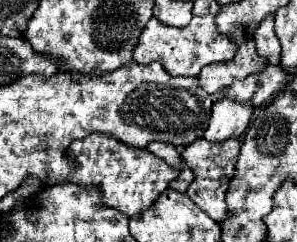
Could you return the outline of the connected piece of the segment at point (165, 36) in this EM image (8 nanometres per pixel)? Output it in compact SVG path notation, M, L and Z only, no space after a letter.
M192 17L192 21L186 27L170 27L160 23L158 19L150 19L140 35L140 41L134 49L134 61L138 63L152 63L158 61L170 75L182 75L182 77L196 77L204 65L210 63L222 63L232 59L236 45L232 39L218 33L214 25L214 17Z

